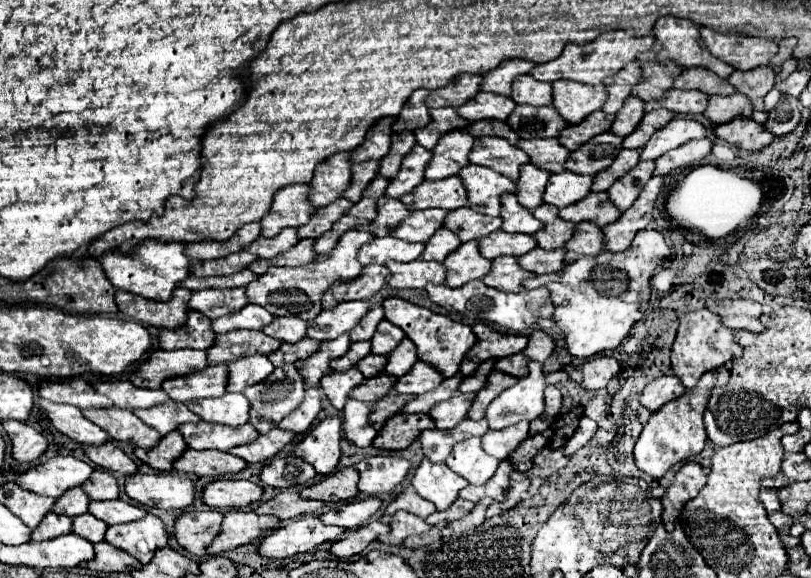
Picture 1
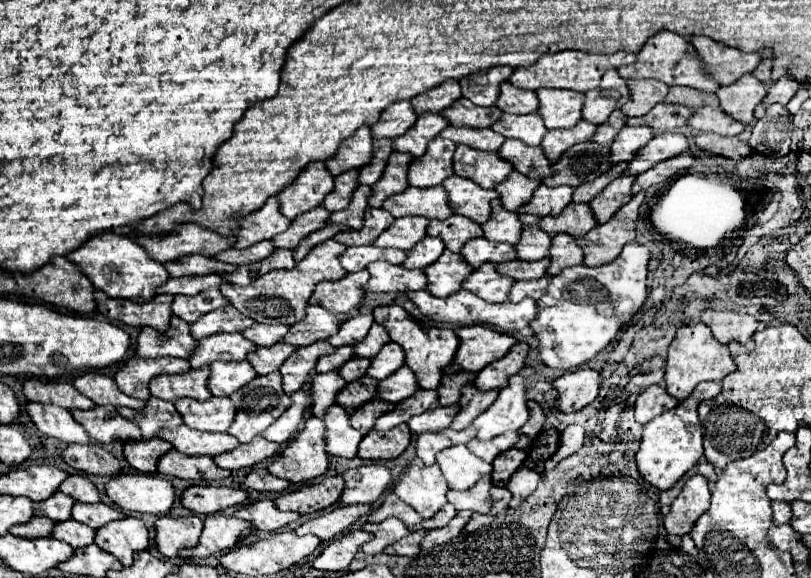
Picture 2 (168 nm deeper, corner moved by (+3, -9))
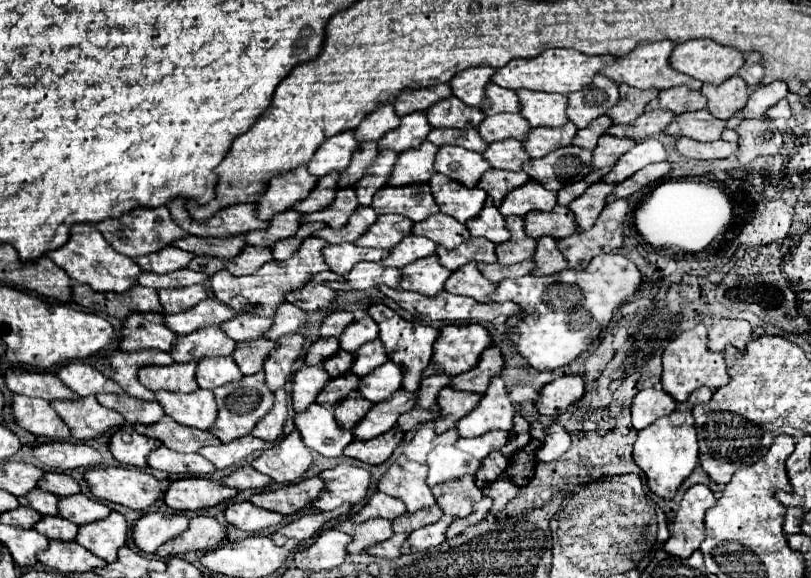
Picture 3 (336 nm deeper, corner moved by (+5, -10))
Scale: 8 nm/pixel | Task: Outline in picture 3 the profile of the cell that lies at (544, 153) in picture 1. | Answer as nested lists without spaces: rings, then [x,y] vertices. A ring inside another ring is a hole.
[[[503,139],[499,143],[491,143],[483,153],[483,159],[491,161],[491,167],[495,169],[521,171],[523,163],[529,161],[529,155],[517,139]]]

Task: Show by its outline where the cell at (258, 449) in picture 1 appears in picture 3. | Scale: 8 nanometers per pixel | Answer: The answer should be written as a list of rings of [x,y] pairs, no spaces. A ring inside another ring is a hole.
[[[247,435],[247,437],[239,437],[239,439],[235,439],[231,443],[225,443],[225,445],[203,447],[197,453],[203,455],[203,457],[207,457],[217,469],[227,469],[227,467],[231,467],[231,465],[235,465],[235,463],[251,457],[253,453],[263,451],[265,447],[267,447],[265,441]]]

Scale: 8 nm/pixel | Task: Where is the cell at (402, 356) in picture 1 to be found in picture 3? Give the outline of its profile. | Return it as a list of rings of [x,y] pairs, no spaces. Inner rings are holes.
[[[379,339],[369,341],[367,345],[363,345],[363,349],[357,349],[353,353],[353,357],[355,357],[355,365],[351,365],[351,373],[359,375],[359,377],[371,373],[373,369],[381,367],[387,361],[387,353]]]

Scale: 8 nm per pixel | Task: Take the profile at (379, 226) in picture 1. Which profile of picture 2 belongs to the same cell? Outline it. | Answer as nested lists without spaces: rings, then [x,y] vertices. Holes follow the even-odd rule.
[[[367,208],[365,212],[365,222],[361,230],[351,230],[351,232],[339,232],[335,236],[337,242],[345,244],[345,246],[361,246],[361,244],[373,244],[377,240],[377,236],[381,232],[385,232],[389,228],[389,224],[393,224],[393,216],[389,212],[385,212],[385,208]]]

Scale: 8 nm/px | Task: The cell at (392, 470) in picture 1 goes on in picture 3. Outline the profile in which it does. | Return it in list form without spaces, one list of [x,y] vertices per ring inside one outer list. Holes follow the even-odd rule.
[[[337,465],[321,471],[317,477],[323,479],[323,493],[311,503],[319,511],[333,511],[341,503],[359,503],[365,499],[371,483],[369,471],[353,465]]]

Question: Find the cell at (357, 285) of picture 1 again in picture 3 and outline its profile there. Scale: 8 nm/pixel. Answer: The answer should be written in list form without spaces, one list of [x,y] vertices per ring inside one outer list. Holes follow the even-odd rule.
[[[309,279],[303,289],[295,289],[287,293],[287,301],[293,305],[299,305],[299,309],[311,313],[317,309],[327,309],[335,299],[335,291],[327,283],[319,283],[315,279]]]

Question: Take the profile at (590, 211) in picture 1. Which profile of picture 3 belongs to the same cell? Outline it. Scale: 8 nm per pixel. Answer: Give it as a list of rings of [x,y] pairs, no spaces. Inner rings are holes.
[[[555,205],[553,211],[533,211],[525,215],[525,233],[533,239],[549,235],[553,239],[569,237],[577,231],[573,213],[567,207]]]

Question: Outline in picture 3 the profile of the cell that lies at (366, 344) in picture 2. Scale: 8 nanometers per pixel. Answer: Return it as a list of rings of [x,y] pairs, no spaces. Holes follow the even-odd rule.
[[[363,315],[361,319],[353,321],[351,325],[347,325],[347,329],[343,329],[343,333],[339,335],[339,347],[343,351],[357,351],[363,343],[377,339],[377,325],[369,315]]]

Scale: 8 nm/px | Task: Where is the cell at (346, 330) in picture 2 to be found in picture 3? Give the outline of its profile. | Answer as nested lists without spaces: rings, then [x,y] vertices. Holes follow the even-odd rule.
[[[333,311],[323,319],[321,335],[323,337],[339,337],[349,323],[353,323],[353,313],[349,313],[349,311]]]

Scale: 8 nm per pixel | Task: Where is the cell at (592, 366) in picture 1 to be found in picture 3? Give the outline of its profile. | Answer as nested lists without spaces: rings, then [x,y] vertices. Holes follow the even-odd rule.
[[[563,375],[539,391],[539,399],[535,407],[541,415],[557,417],[565,413],[565,409],[581,399],[585,393],[585,383],[579,375]]]

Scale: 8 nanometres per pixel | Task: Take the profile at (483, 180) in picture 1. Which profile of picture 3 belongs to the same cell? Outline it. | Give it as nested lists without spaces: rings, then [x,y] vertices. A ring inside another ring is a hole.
[[[439,173],[431,177],[429,187],[431,187],[433,199],[439,205],[439,209],[445,215],[455,217],[459,223],[465,223],[467,219],[477,217],[487,197],[483,189],[477,189],[477,187],[469,189],[457,183],[455,179],[447,179],[445,175],[439,175]]]

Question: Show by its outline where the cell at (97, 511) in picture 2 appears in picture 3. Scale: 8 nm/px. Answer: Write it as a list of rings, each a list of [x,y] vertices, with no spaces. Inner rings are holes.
[[[83,493],[59,499],[59,515],[77,525],[85,525],[85,523],[97,521],[97,519],[103,519],[109,513],[111,513],[111,509],[105,503],[93,501]]]

